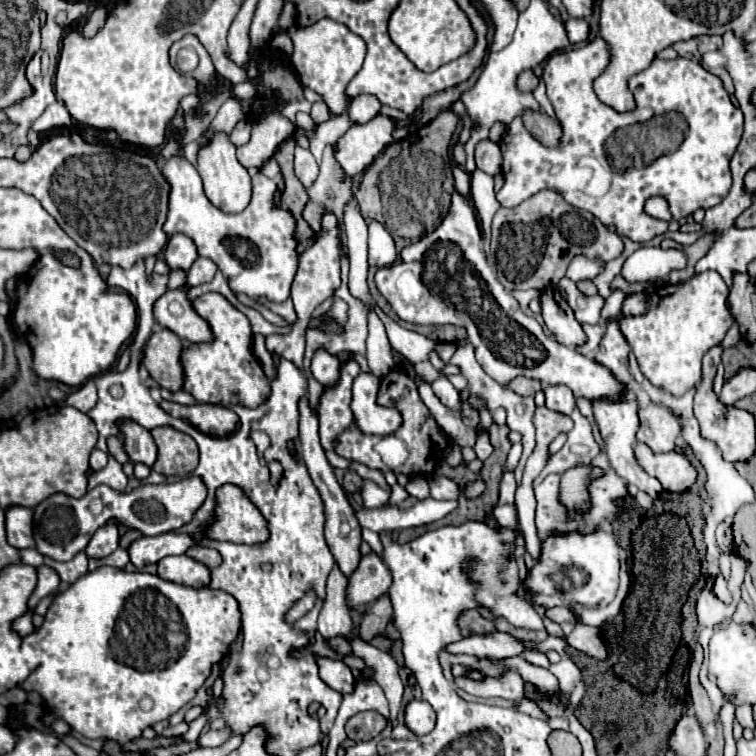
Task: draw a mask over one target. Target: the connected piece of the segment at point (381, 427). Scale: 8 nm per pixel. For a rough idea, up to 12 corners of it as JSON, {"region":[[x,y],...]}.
{"region":[[360,372],[352,384],[358,428],[396,432],[402,414],[376,404],[380,380]]}

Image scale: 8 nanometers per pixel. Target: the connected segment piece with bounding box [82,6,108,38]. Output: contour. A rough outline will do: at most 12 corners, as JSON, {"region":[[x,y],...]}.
{"region":[[98,6],[86,20],[82,34],[94,36],[104,20],[106,6]]}

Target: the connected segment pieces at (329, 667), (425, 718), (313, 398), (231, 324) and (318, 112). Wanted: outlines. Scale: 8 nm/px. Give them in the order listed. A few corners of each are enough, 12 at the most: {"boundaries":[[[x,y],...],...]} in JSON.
{"boundaries":[[[316,656],[320,678],[340,694],[354,690],[342,660]],[[424,700],[406,706],[404,724],[416,736],[434,728],[436,714]],[[313,377],[308,380],[308,402],[314,410],[324,387]],[[220,294],[192,302],[214,342],[184,348],[198,402],[260,406],[270,384],[248,318]],[[326,102],[312,104],[310,116],[316,124],[330,118]]]}

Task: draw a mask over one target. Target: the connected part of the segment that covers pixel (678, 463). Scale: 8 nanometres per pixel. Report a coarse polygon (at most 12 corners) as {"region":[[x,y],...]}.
{"region":[[638,442],[638,464],[668,492],[686,492],[696,468],[678,452]]}

